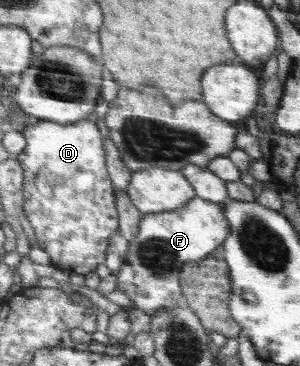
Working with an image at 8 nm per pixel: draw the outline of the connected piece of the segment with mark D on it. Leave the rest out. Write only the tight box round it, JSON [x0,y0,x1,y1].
[18,120,120,275]

